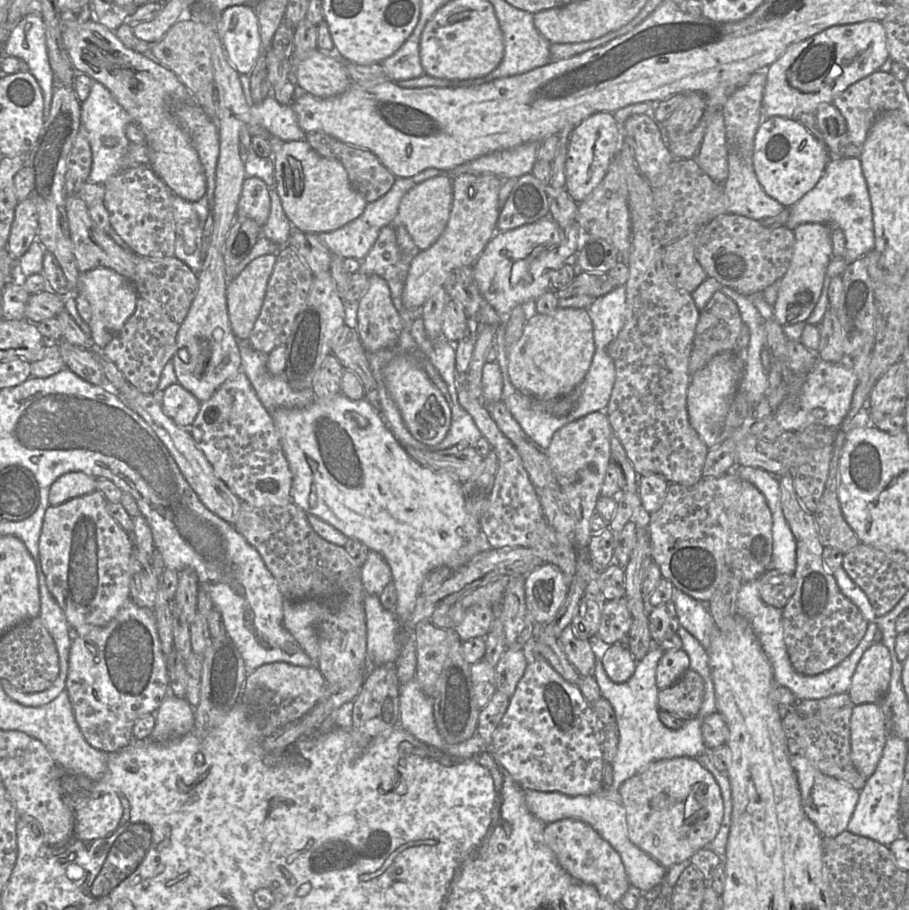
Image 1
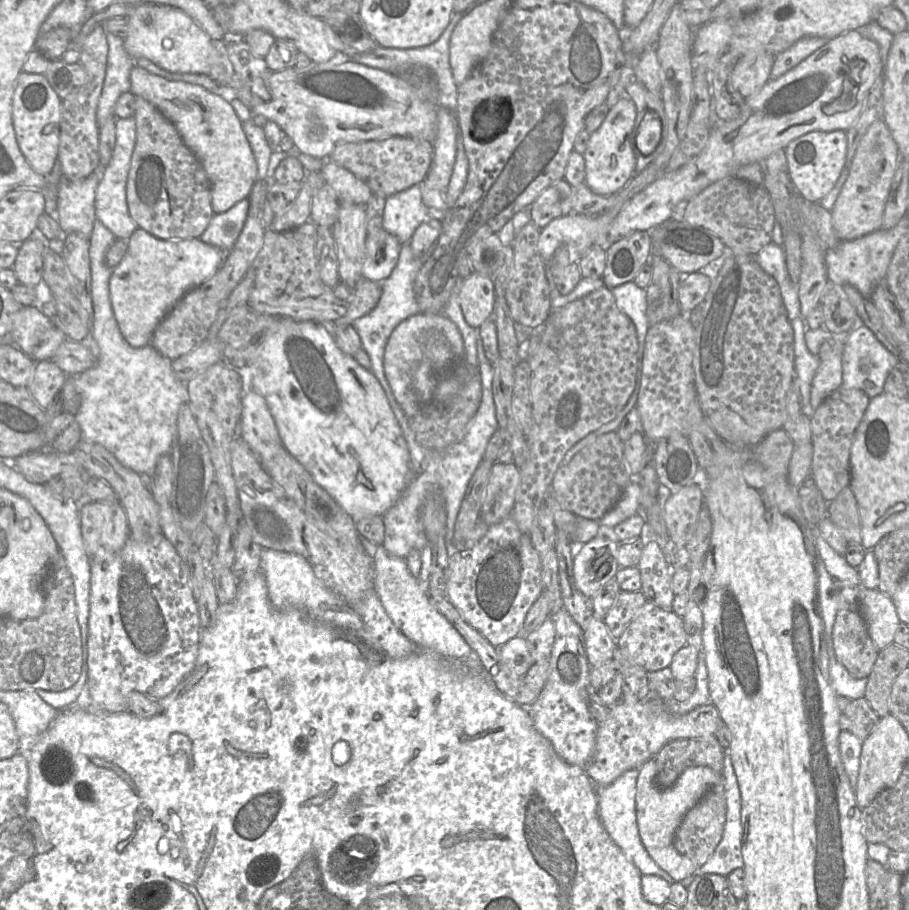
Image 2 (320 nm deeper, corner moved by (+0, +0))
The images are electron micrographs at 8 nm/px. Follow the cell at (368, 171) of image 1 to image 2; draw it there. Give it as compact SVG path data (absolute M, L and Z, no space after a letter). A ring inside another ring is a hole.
M394 136L383 140L340 143L329 159L364 181L372 192L388 197L422 183L430 170L433 154L433 142L419 137Z

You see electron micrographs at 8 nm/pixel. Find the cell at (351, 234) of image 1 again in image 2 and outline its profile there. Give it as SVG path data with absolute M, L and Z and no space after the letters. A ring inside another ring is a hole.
M419 183L386 198L382 229L395 236L399 243L403 245L410 241L419 225L424 223L432 214L433 212L423 202L421 183Z

